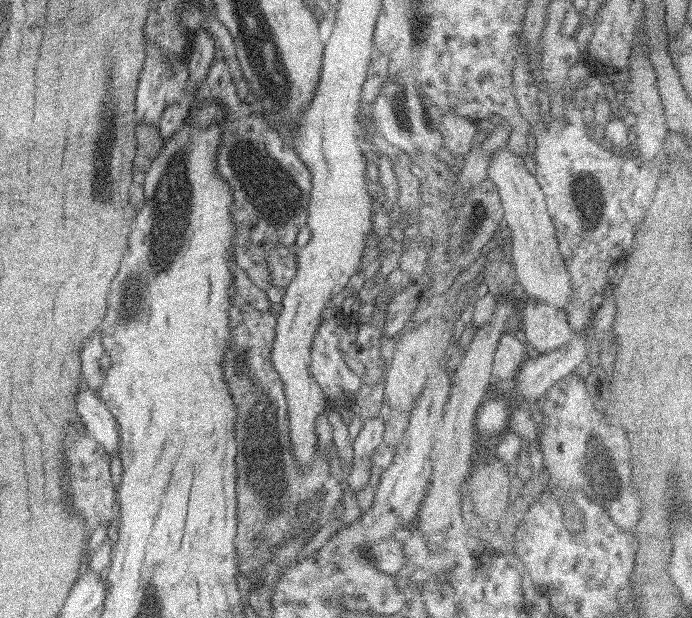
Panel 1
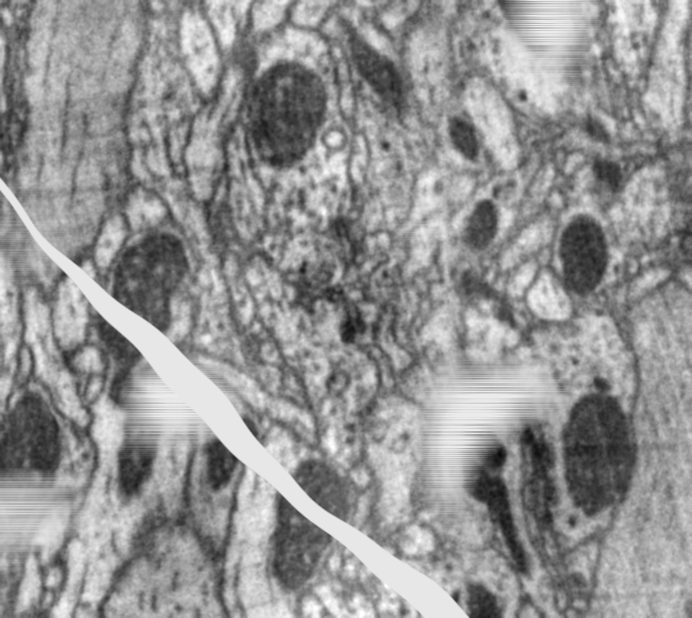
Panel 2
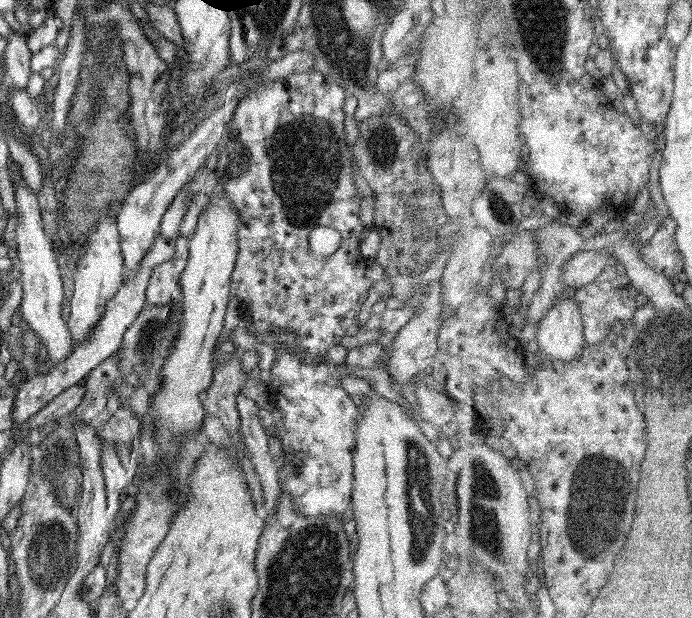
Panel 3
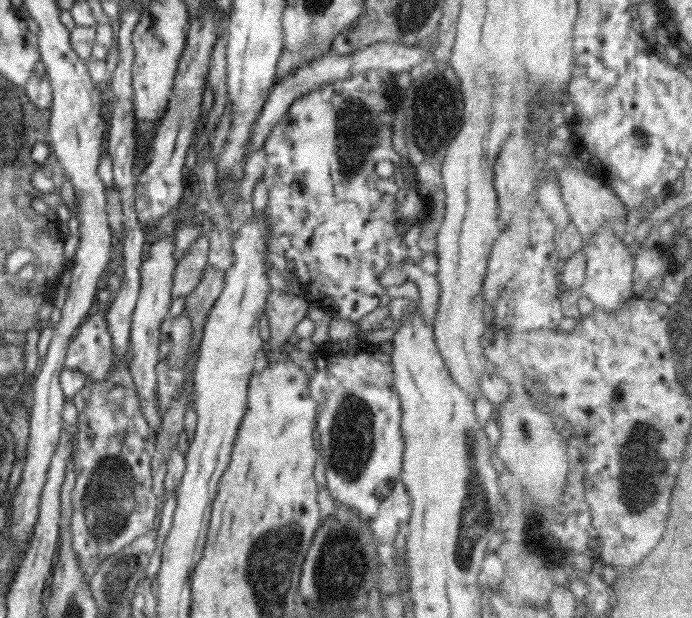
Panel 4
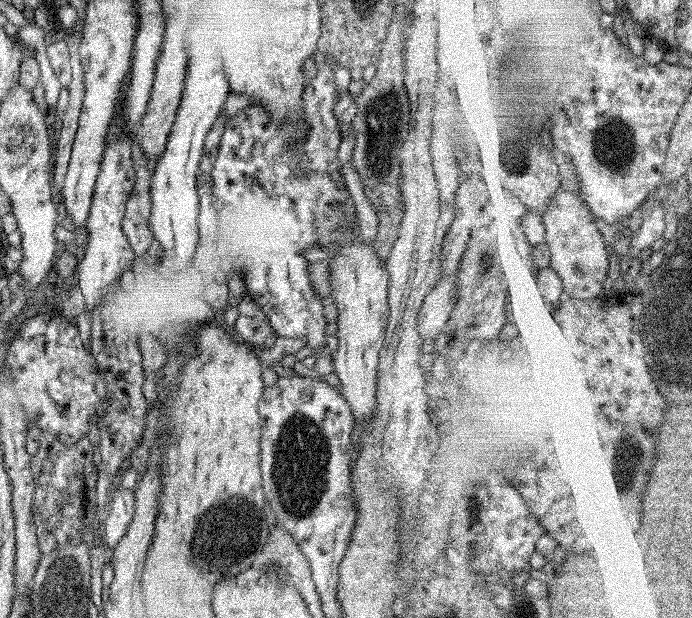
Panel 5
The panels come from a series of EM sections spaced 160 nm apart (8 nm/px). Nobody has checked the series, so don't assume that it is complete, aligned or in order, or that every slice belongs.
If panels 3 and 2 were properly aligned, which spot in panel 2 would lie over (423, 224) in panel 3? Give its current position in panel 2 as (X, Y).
(401, 177)

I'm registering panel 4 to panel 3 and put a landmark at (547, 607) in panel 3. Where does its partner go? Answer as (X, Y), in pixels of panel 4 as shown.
(599, 571)

